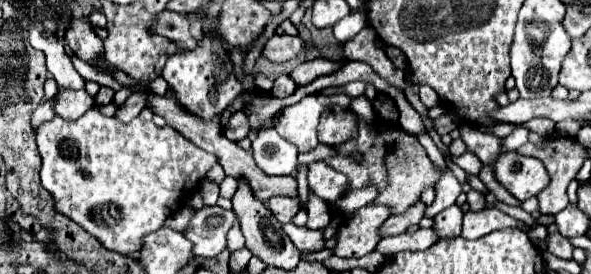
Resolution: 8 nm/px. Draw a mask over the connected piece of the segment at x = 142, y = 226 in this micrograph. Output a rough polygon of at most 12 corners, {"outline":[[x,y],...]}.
{"outline":[[95,106],[37,130],[55,212],[107,250],[193,198],[217,158]]}

